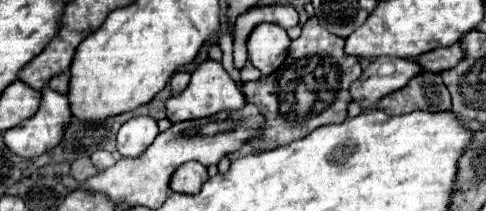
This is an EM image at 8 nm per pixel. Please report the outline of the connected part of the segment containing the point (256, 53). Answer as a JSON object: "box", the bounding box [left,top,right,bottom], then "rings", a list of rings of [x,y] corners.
{"box":[248,24,290,76],"rings":[[[260,24],[248,38],[248,60],[264,74],[270,76],[280,68],[288,54],[290,38],[274,24]]]}

